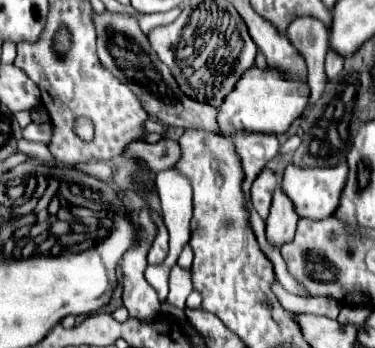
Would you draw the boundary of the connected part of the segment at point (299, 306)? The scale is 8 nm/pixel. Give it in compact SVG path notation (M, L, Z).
M272 282L272 290L288 312L318 314L326 318L336 318L340 312L340 302L336 302L334 298L298 298L298 296L288 294L278 282Z

